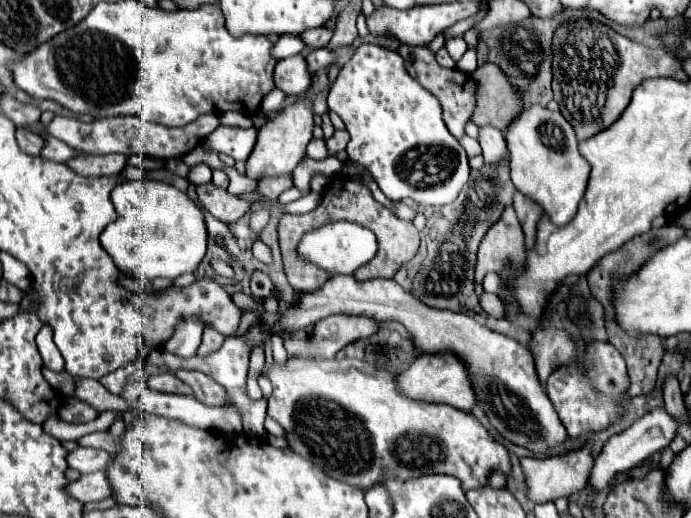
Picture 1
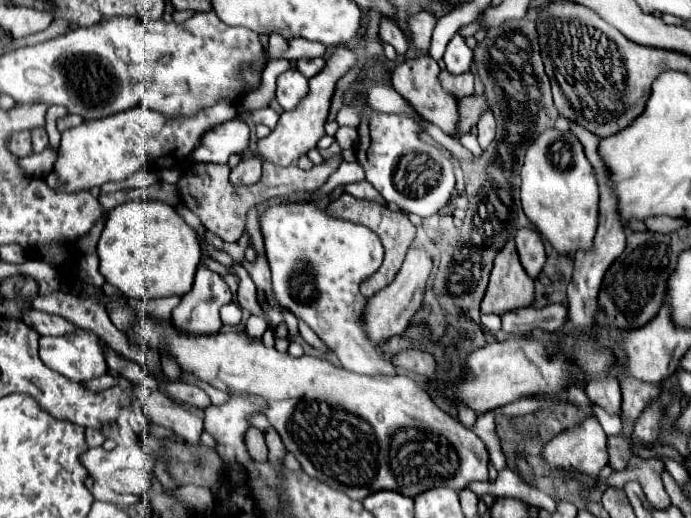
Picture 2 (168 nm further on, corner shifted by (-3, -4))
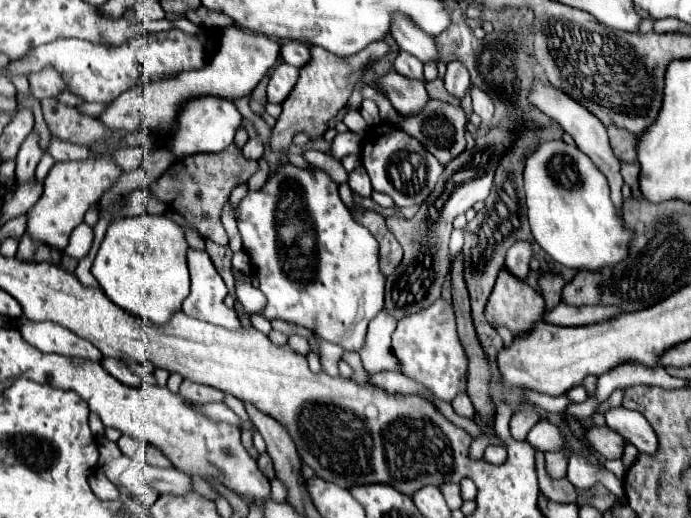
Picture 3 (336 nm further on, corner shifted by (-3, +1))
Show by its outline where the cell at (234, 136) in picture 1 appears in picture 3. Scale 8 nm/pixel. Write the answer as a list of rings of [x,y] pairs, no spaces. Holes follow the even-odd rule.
[[[199,98],[199,100],[189,100],[187,106],[179,110],[177,118],[177,132],[169,140],[169,150],[177,156],[191,156],[191,154],[201,154],[201,152],[221,152],[227,146],[233,144],[233,136],[237,128],[243,124],[243,116],[237,110],[237,106],[229,100],[223,98]]]

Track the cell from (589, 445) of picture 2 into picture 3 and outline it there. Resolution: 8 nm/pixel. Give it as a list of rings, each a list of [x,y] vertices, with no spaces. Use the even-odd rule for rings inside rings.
[[[591,424],[589,428],[583,428],[583,436],[585,442],[605,460],[611,458],[621,458],[623,454],[623,446],[625,446],[625,438],[619,436],[617,432],[613,432],[609,426],[597,426]]]

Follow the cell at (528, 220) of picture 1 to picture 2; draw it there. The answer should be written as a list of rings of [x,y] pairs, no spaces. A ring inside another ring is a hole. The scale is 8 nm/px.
[[[523,229],[515,235],[515,247],[523,269],[535,279],[545,265],[545,247],[541,235],[533,229]]]

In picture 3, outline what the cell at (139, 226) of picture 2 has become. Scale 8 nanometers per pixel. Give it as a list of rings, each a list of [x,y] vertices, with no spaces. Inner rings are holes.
[[[163,214],[121,216],[107,228],[91,274],[117,306],[149,322],[165,324],[189,294],[187,250],[185,232],[171,218]]]

